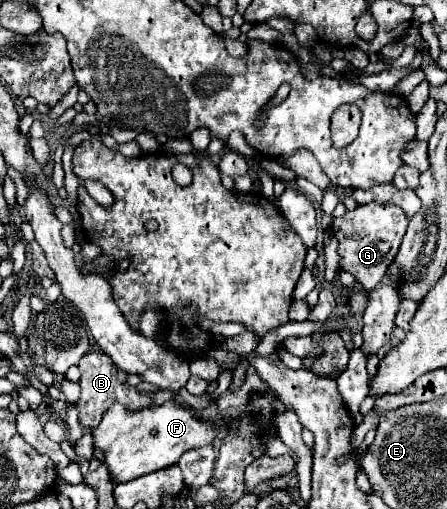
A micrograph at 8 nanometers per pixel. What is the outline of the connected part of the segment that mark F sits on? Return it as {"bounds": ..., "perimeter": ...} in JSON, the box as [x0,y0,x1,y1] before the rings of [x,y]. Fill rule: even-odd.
{"bounds":[95,399,217,483],"perimeter":[[[171,399],[163,405],[149,405],[137,411],[115,403],[103,415],[95,433],[95,449],[105,453],[105,465],[111,471],[113,483],[125,483],[147,475],[157,469],[167,469],[179,461],[179,457],[197,447],[211,445],[217,437],[217,425],[211,419],[203,419],[193,413],[183,401]]]}

